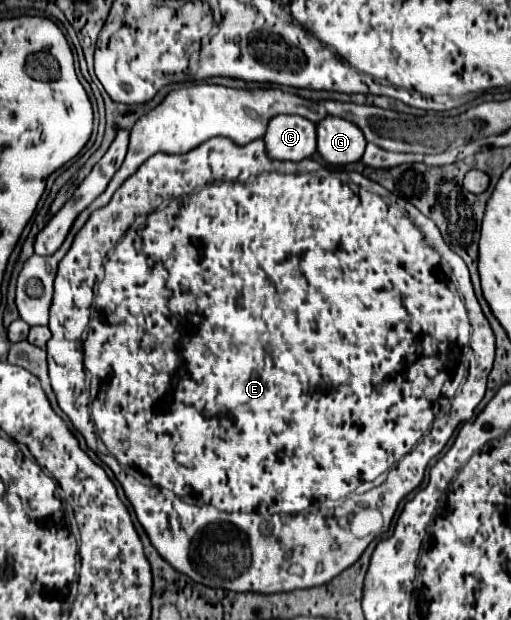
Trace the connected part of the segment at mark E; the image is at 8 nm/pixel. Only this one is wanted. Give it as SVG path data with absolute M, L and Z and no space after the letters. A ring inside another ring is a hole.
M213 137L213 139L207 139L205 143L201 143L199 147L191 149L185 155L165 155L165 153L151 155L137 169L137 173L131 175L117 189L117 193L113 195L113 199L109 201L109 205L103 207L103 209L99 209L99 211L93 211L91 217L89 217L89 221L85 223L85 227L77 233L71 249L67 251L67 257L63 257L63 261L59 263L59 273L55 277L55 301L51 305L51 319L49 319L49 329L51 329L53 337L47 341L47 361L49 361L51 387L55 391L55 397L57 397L57 403L61 407L61 411L71 419L71 423L75 425L75 429L85 437L87 447L91 447L93 451L97 451L97 443L101 439L105 443L107 451L119 461L121 469L125 471L125 477L123 479L119 477L117 481L121 483L127 499L131 501L131 505L133 505L133 509L137 513L137 519L143 525L143 529L147 531L151 543L155 545L155 549L159 551L159 555L167 563L173 565L173 569L179 569L181 573L185 573L193 581L205 583L207 587L221 587L221 589L231 589L231 591L237 591L237 593L243 593L243 591L253 591L253 593L283 593L283 591L309 589L309 587L317 587L317 585L329 583L335 575L339 575L349 565L353 565L361 557L361 553L367 549L367 545L371 543L371 537L355 537L351 533L351 529L362 529L362 526L366 523L366 518L374 519L374 512L377 512L377 503L379 501L381 503L381 515L383 515L383 519L385 519L385 523L389 527L399 501L405 495L409 495L413 489L417 489L419 483L423 481L423 475L425 475L425 469L427 469L429 461L435 455L441 453L441 449L447 445L447 441L453 435L453 431L457 429L457 425L463 423L463 421L469 421L473 417L475 407L479 405L479 401L485 395L485 385L487 385L487 375L485 373L491 371L491 369L467 369L467 365L465 365L465 353L471 347L471 351L473 351L473 365L479 365L479 361L475 361L475 349L479 349L479 345L483 345L483 337L487 337L487 365L491 365L491 327L489 327L487 317L481 311L481 305L479 305L475 293L473 293L473 284L471 279L469 279L467 265L463 263L463 259L452 249L437 249L437 253L441 255L439 257L435 253L435 249L431 249L431 245L427 245L427 239L423 235L423 225L427 225L423 221L423 217L427 216L419 211L419 221L413 223L413 219L411 219L411 209L413 207L415 206L409 203L407 199L395 197L393 193L389 193L381 185L365 179L359 173L329 171L329 169L317 165L313 159L305 159L301 163L273 161L273 159L267 157L263 139L253 141L253 143L245 145L245 147L239 147L239 145L235 145L233 141L229 141L225 137ZM85 369L91 373L89 387L85 387ZM463 377L465 377L465 393L457 393L459 385L463 383ZM327 499L331 499L331 501L343 499L338 505L338 515L353 514L350 518L351 529L349 529L349 525L339 525L335 509L321 509L319 507Z

